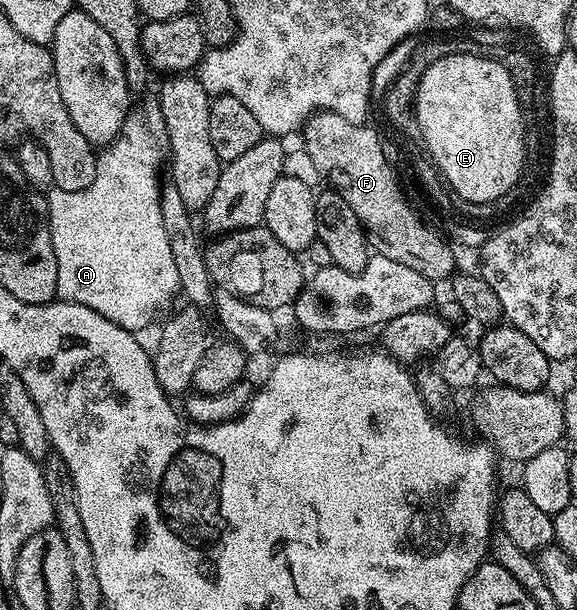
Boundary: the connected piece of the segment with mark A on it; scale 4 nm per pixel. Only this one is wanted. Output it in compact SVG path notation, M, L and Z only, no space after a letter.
M135 114L128 115L123 122L123 128L119 135L106 145L102 154L98 157L95 166L95 177L93 182L85 190L66 192L60 188L52 187L46 193L47 197L47 222L51 229L51 241L53 242L53 254L57 258L57 296L60 301L68 304L80 304L87 306L97 314L109 318L109 322L120 324L127 331L141 332L151 322L151 315L159 312L171 300L171 295L179 292L179 279L177 278L177 266L173 266L173 254L167 248L165 238L165 226L161 222L161 202L159 193L161 191L161 179L159 180L159 144L151 133L151 128Z

